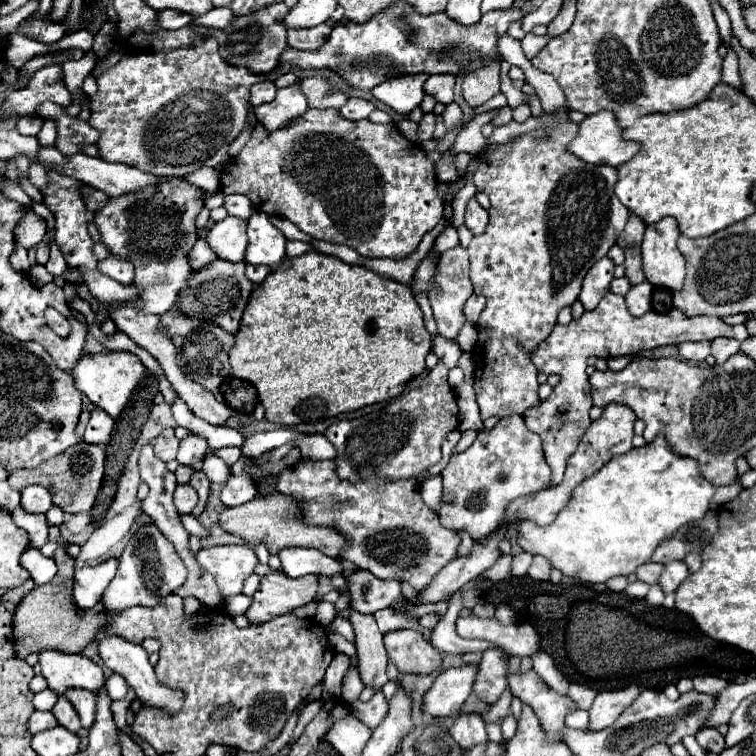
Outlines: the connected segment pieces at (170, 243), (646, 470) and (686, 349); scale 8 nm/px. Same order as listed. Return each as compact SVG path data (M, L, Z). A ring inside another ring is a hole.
M170 177L158 185L158 189L142 189L142 193L110 197L106 205L96 211L94 223L100 233L100 243L110 249L110 255L128 259L134 265L132 285L138 289L138 297L128 301L128 305L140 313L156 315L164 315L176 305L194 273L190 269L188 253L198 239L196 217L202 207L202 189L194 187L184 177Z
M658 437L640 449L632 449L626 455L610 459L598 473L594 473L574 491L570 503L558 513L552 525L538 527L530 521L520 525L518 543L528 553L548 557L552 567L560 569L564 575L582 579L586 583L606 583L610 577L634 573L638 565L650 561L654 549L666 537L672 537L682 525L702 519L710 509L714 493L716 487L710 485L710 481L704 481L698 463L690 457L674 453L666 441Z
M710 341L682 343L682 345L678 345L678 351L684 361L704 361L710 355Z

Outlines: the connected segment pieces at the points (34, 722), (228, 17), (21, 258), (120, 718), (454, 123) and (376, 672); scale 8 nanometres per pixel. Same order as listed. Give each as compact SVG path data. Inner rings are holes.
M34 711L32 717L30 717L28 731L34 735L38 731L44 731L44 729L50 729L50 727L56 727L56 725L58 725L58 721L56 721L52 711Z
M214 7L210 9L210 13L204 13L202 17L196 17L194 23L202 25L202 27L212 27L212 29L226 29L226 25L230 25L234 21L234 13L226 7Z
M18 245L16 251L12 253L10 261L12 261L14 269L18 269L18 271L22 271L22 273L26 273L26 271L30 269L30 261L28 261L28 257L26 257L26 249L20 247L20 245Z
M130 689L128 691L128 699L122 699L122 701L112 701L112 713L114 713L114 723L118 725L118 729L122 731L128 731L128 723L126 723L126 711L128 711L128 705L134 701L134 691Z
M458 103L446 105L446 109L444 109L444 113L442 113L442 121L444 121L446 131L456 129L456 127L462 127L462 123L464 123L464 113L462 113L460 105L458 105Z
M348 605L348 621L356 633L356 651L358 651L358 671L364 685L372 685L376 691L388 681L386 663L388 655L382 643L382 633L372 615L354 613Z

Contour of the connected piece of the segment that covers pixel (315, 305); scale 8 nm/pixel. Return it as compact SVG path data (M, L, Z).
M312 251L284 259L280 267L252 291L228 355L232 375L252 383L256 389L226 377L222 397L226 405L240 413L252 413L260 399L270 423L316 423L400 396L408 381L424 373L424 357L428 353L430 333L424 329L422 311L408 285L386 279L360 265L344 263L332 255Z

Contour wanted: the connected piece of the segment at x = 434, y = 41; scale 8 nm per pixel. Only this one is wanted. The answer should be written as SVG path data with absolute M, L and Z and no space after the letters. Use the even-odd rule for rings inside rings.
M398 1L394 7L384 9L368 23L340 23L332 29L328 41L314 53L286 49L280 55L280 65L284 73L296 67L328 67L342 75L352 87L372 89L386 79L406 75L406 73L468 73L482 65L486 59L498 59L496 39L506 33L510 21L522 19L518 9L488 11L474 25L458 25L446 13L418 15L406 1Z

